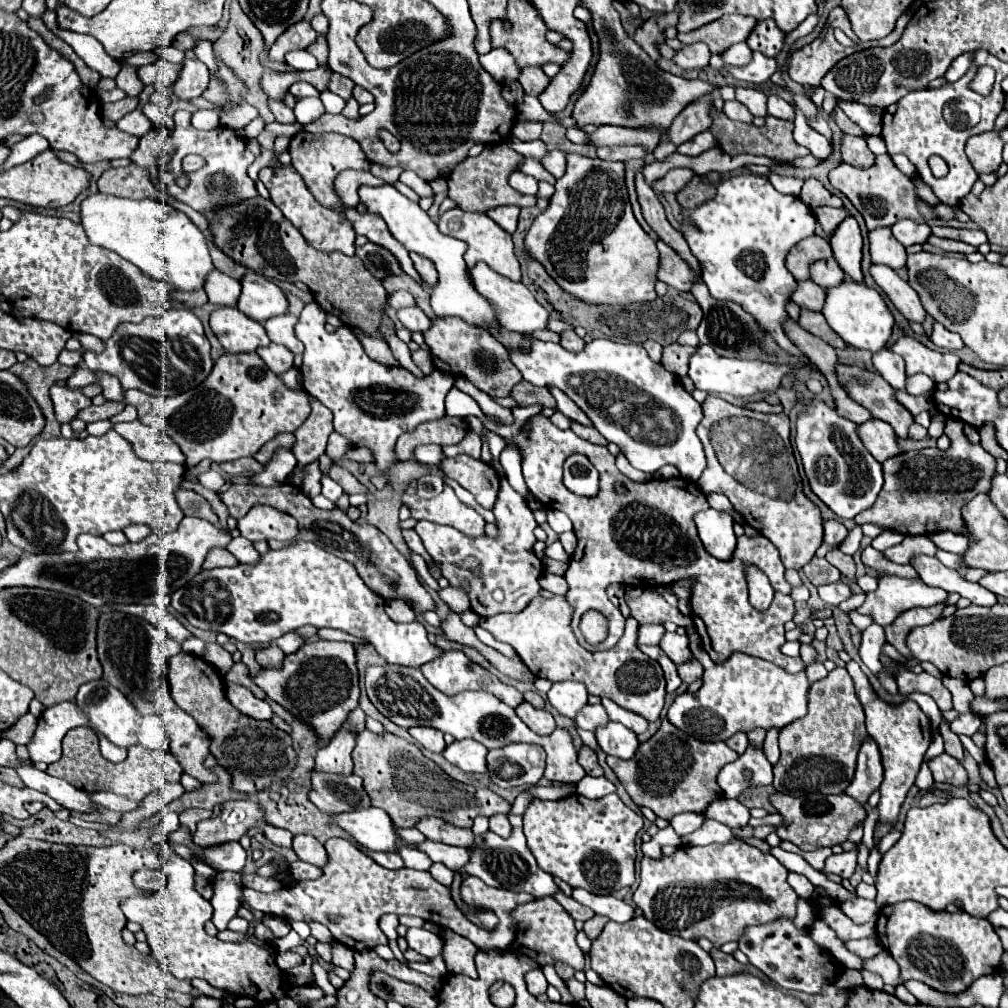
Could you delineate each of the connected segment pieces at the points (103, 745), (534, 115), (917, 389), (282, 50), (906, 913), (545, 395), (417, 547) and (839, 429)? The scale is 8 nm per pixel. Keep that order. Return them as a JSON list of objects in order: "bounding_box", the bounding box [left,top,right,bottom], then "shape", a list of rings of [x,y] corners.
[{"bounding_box":[98,733,126,763],"shape":[[[98,733],[98,737],[100,737],[100,749],[102,749],[102,755],[104,755],[108,761],[118,763],[118,761],[122,761],[122,759],[126,757],[126,749],[116,747],[114,743],[110,743],[110,741],[108,741],[104,735],[100,735],[100,733]]]},{"bounding_box":[518,95,553,121],"shape":[[[526,95],[526,97],[524,97],[524,103],[518,105],[518,117],[520,117],[520,119],[546,121],[546,119],[550,119],[552,116],[553,114],[546,113],[546,111],[542,109],[540,101],[538,101],[536,97],[532,97],[532,95]]]},{"bounding_box":[904,373,934,397],"shape":[[[916,373],[912,377],[906,379],[906,387],[904,391],[910,393],[910,395],[924,395],[924,397],[930,397],[932,389],[934,389],[934,381],[930,377],[926,377],[924,373]]]},{"bounding_box":[270,21,318,63],"shape":[[[300,21],[290,25],[270,47],[270,59],[284,63],[284,55],[292,49],[306,49],[308,45],[312,45],[316,41],[318,33],[312,29],[310,21]]]},{"bounding_box":[876,901,1002,993],"shape":[[[902,901],[880,909],[876,933],[884,949],[896,959],[902,979],[916,979],[942,993],[960,993],[972,979],[1000,971],[1002,943],[988,919],[978,919],[966,911],[932,911],[916,901]]]},{"bounding_box":[512,381,556,409],"shape":[[[520,381],[514,389],[512,389],[512,397],[522,405],[534,405],[534,403],[542,403],[544,407],[552,407],[556,409],[556,401],[552,399],[552,395],[548,393],[548,387],[536,387],[532,383],[524,383]]]},{"bounding_box":[402,531,431,565],"shape":[[[402,531],[402,535],[404,535],[404,541],[406,541],[406,545],[410,547],[410,549],[414,549],[414,553],[418,553],[418,555],[422,555],[427,565],[431,564],[431,557],[426,552],[424,545],[422,545],[422,541],[420,541],[420,537],[418,537],[418,533],[416,531]]]},{"bounding_box":[796,397,884,519],"shape":[[[812,397],[796,421],[796,447],[804,463],[810,489],[840,519],[854,519],[860,511],[874,505],[884,479],[882,465],[868,453],[856,435],[856,423],[840,417],[834,407]]]}]

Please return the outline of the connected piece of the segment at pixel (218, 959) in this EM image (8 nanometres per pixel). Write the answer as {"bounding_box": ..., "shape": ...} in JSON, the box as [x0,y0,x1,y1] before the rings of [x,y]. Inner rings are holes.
{"bounding_box":[122,845,290,1001],"shape":[[[168,845],[150,847],[164,859],[164,873],[168,875],[168,885],[162,893],[154,897],[130,897],[124,899],[122,911],[128,921],[140,923],[148,937],[148,945],[162,969],[170,971],[178,979],[202,977],[210,985],[224,989],[232,995],[248,995],[256,1001],[280,999],[288,993],[290,981],[284,971],[276,967],[276,951],[272,945],[258,947],[252,941],[226,943],[218,937],[210,937],[204,931],[204,923],[212,915],[212,905],[194,891],[194,867],[178,857]]]}

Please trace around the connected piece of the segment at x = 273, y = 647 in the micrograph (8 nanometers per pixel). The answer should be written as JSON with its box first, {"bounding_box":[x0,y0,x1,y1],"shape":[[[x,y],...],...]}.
{"bounding_box":[256,641,284,667],"shape":[[[272,641],[260,649],[256,649],[256,661],[262,667],[280,667],[284,661],[284,653],[280,651],[280,647]]]}

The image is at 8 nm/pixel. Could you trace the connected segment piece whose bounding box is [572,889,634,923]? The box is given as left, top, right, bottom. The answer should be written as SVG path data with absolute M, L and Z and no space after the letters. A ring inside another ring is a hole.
M574 889L572 897L578 903L590 907L596 915L604 915L604 917L618 921L618 923L626 923L634 917L634 907L612 897L612 895L594 895L594 893L588 893L584 889Z

